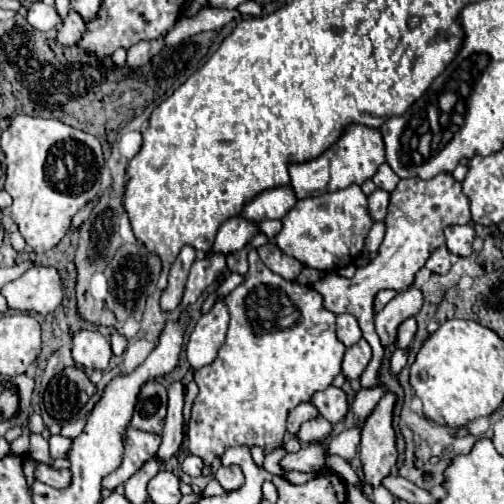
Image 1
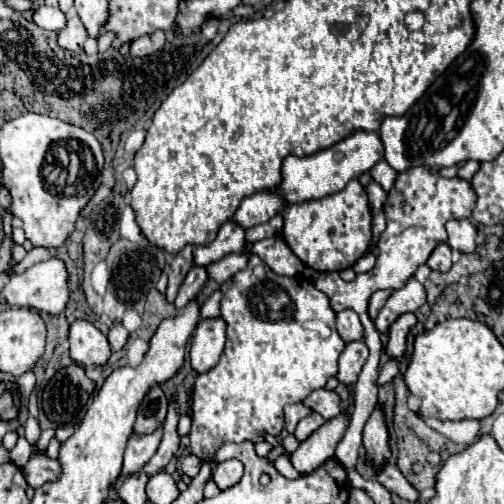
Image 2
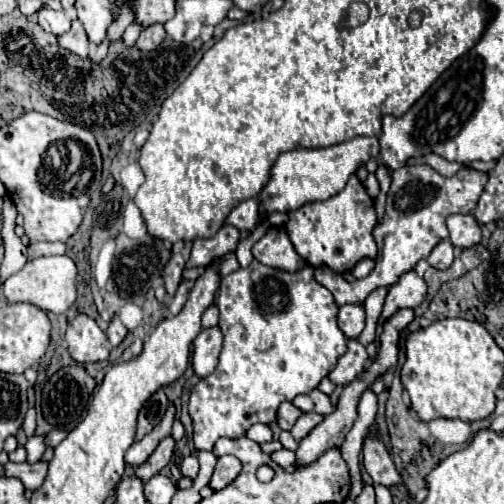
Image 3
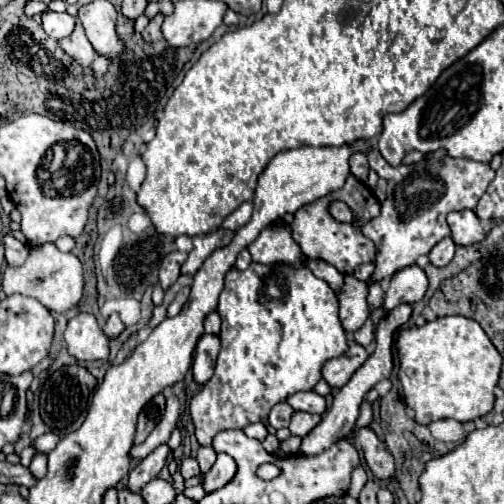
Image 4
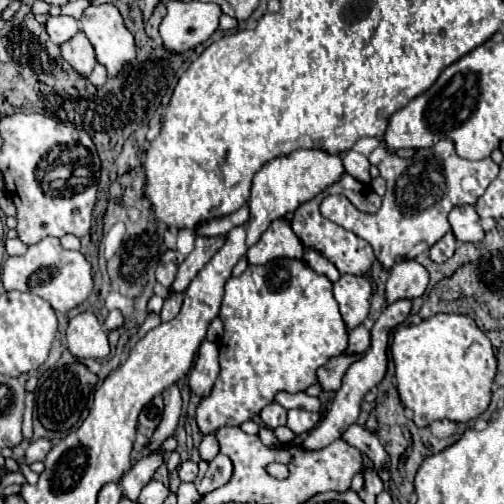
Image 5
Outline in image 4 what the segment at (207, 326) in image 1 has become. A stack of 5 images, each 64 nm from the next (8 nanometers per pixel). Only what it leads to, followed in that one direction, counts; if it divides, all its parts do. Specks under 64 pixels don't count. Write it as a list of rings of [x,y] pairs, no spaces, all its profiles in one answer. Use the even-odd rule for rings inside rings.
[[[202,334],[196,344],[196,352],[192,360],[194,380],[198,384],[204,384],[212,378],[218,352],[220,352],[220,338],[216,334]]]

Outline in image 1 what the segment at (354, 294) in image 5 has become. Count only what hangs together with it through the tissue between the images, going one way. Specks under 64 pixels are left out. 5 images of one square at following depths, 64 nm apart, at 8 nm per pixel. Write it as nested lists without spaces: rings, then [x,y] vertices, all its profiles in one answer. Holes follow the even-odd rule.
[[[340,314],[336,318],[336,336],[346,348],[350,348],[352,344],[356,344],[362,338],[358,322],[352,314]]]

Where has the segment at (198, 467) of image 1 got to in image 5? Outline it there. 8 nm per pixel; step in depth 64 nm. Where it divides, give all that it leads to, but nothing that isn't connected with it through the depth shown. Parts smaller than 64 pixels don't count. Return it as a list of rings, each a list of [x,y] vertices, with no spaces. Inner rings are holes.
[[[186,460],[178,466],[178,474],[180,474],[182,482],[194,482],[194,478],[198,474],[198,464],[192,460]]]

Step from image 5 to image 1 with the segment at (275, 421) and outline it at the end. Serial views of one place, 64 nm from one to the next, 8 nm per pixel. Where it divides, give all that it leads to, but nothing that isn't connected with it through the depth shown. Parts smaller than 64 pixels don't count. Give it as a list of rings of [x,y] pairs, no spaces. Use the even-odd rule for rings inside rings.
[[[310,402],[298,404],[298,406],[288,414],[288,432],[290,432],[292,436],[296,436],[296,432],[300,430],[300,426],[302,426],[304,422],[308,422],[308,420],[314,420],[318,414],[320,414],[320,412],[318,412],[318,408],[316,408],[314,404],[310,404]]]

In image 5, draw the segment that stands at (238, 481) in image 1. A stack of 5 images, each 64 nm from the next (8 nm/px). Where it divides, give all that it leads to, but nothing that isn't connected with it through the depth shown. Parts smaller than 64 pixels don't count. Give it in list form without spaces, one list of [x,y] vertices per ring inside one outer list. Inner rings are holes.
[[[218,454],[210,464],[208,464],[208,470],[202,478],[202,482],[198,484],[198,492],[204,496],[220,486],[224,486],[230,478],[232,478],[232,460],[226,456],[226,454]]]

